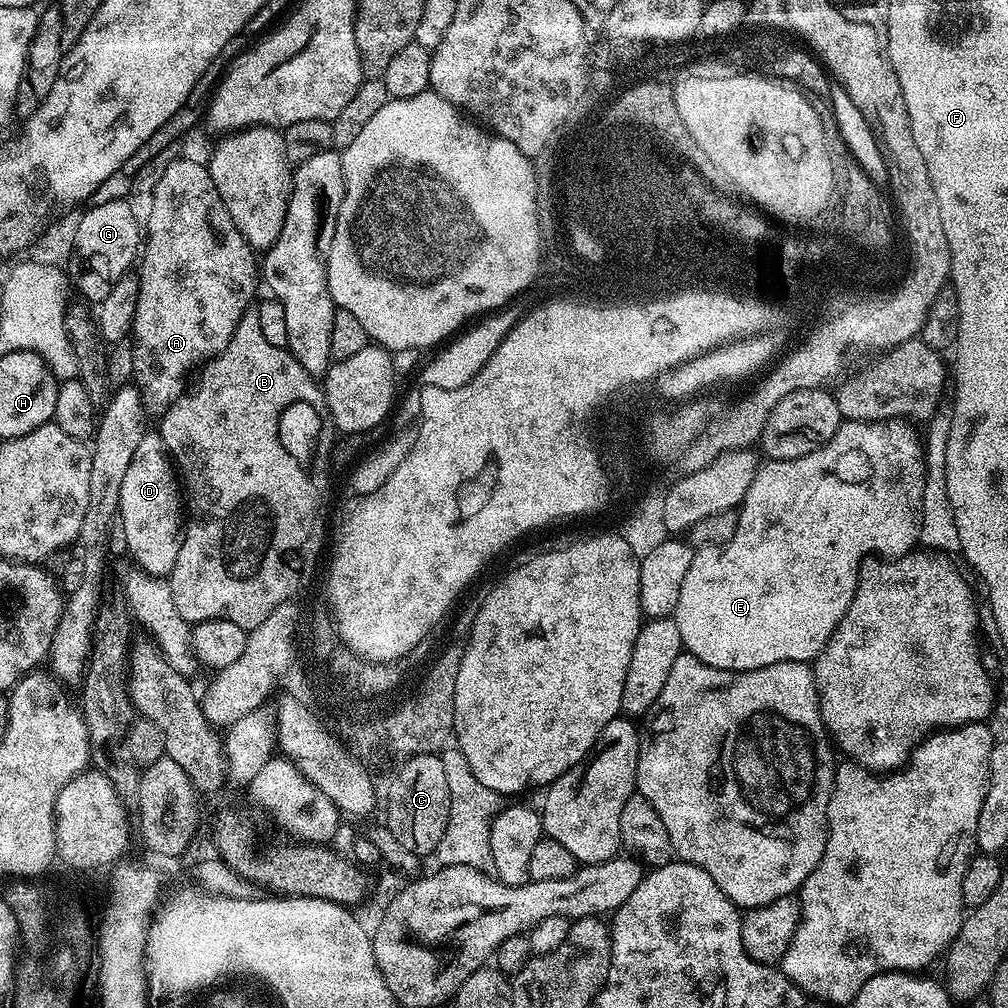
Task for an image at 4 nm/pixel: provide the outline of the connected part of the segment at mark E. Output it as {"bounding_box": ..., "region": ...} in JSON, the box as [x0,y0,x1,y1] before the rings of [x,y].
{"bounding_box":[674,420,924,672],"region":[[[850,420],[841,423],[838,431],[834,434],[834,438],[830,438],[830,442],[826,442],[822,448],[815,448],[810,454],[806,454],[802,458],[794,458],[793,460],[777,460],[775,458],[769,459],[768,464],[761,463],[756,470],[756,477],[754,482],[750,482],[750,490],[746,490],[744,495],[744,503],[738,509],[738,530],[734,530],[734,538],[730,538],[724,544],[705,544],[699,550],[693,551],[692,561],[690,562],[690,570],[686,570],[686,579],[682,582],[682,594],[678,594],[678,606],[674,613],[674,619],[678,626],[678,634],[682,638],[684,648],[698,657],[700,660],[706,662],[715,668],[722,670],[730,670],[731,672],[745,672],[746,670],[754,670],[762,666],[770,666],[778,662],[786,662],[787,660],[799,660],[801,662],[815,661],[816,657],[820,655],[820,651],[828,645],[828,640],[834,634],[834,630],[838,626],[838,622],[842,622],[842,618],[846,614],[846,610],[850,606],[850,602],[856,593],[856,587],[860,584],[860,569],[866,558],[873,554],[880,554],[876,552],[885,552],[885,557],[899,558],[908,555],[917,547],[920,538],[920,507],[922,506],[922,498],[924,497],[924,449],[922,447],[921,437],[916,437],[916,432],[911,423],[898,420]]]}

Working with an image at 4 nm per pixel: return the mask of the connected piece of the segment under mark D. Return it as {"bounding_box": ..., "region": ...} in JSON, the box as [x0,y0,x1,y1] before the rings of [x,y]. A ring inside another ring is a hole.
{"bounding_box":[118,434,185,577],"region":[[[146,434],[142,442],[138,442],[138,450],[134,450],[134,458],[130,458],[130,466],[126,466],[126,475],[122,478],[118,524],[124,527],[123,547],[128,547],[129,554],[136,559],[135,565],[144,572],[167,577],[174,570],[174,562],[178,562],[185,523],[182,488],[164,447],[164,439],[159,434]]]}

